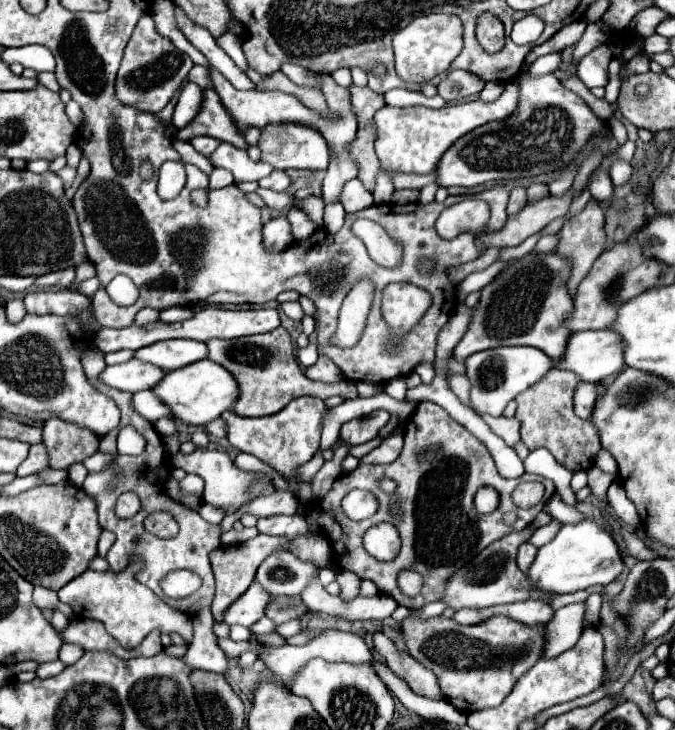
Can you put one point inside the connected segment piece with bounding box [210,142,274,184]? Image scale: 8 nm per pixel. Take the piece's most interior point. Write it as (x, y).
(227, 156)

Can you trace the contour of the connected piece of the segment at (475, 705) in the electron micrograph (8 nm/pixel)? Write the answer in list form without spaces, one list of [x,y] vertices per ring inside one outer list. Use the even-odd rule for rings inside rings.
[[[440,616],[426,622],[406,618],[402,634],[410,656],[436,674],[446,700],[464,714],[498,706],[510,694],[516,680],[540,660],[544,646],[544,628],[528,630],[528,626],[500,616],[480,626],[460,626]]]

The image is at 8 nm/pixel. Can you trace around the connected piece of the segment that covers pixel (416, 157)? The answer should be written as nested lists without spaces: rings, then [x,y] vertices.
[[[516,80],[506,84],[506,90],[502,96],[494,102],[462,102],[462,104],[448,104],[440,110],[424,108],[424,106],[408,106],[408,108],[390,108],[384,106],[376,112],[376,154],[380,158],[380,164],[386,172],[398,170],[398,172],[414,172],[414,174],[430,174],[436,168],[436,162],[448,150],[452,142],[456,142],[460,136],[468,134],[470,130],[492,122],[492,120],[504,120],[508,118],[518,104],[518,86]]]

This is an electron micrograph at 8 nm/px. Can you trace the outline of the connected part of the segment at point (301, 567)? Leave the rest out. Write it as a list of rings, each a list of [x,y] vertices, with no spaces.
[[[276,552],[262,562],[254,582],[272,596],[298,596],[318,570],[318,566],[302,562],[290,552]]]

